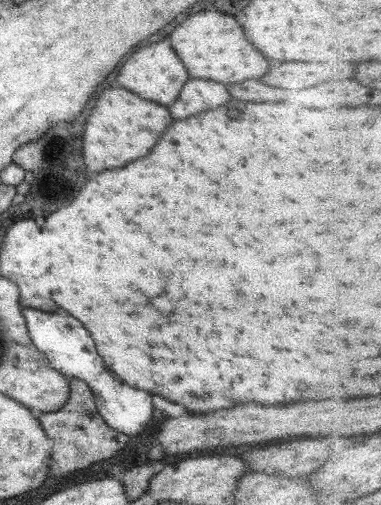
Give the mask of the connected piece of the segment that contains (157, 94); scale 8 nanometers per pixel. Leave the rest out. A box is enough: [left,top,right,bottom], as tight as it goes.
[114,42,190,107]

